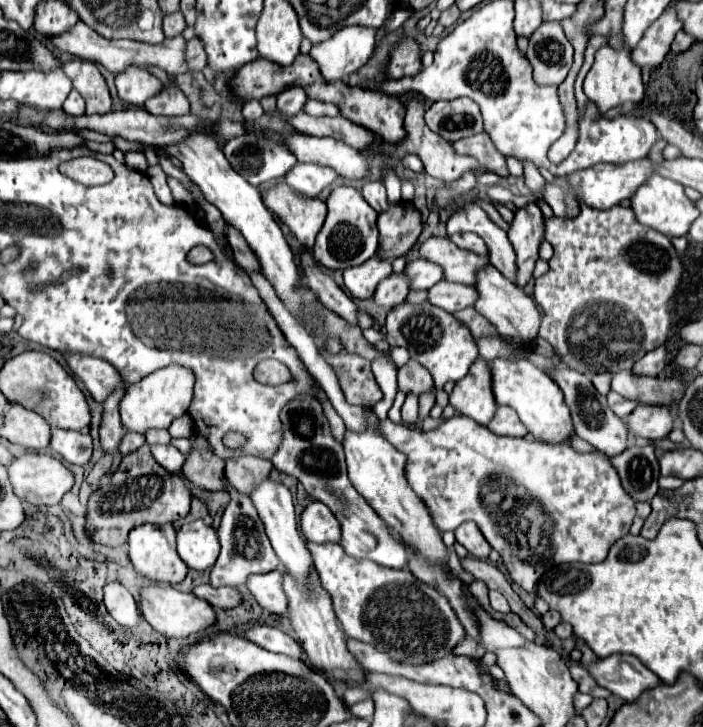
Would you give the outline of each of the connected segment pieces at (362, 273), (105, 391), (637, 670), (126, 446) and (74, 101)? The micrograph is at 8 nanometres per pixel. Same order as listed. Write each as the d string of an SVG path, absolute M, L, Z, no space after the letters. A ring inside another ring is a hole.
M372 257L360 267L344 269L344 285L358 299L370 299L376 285L392 273L392 263L382 257Z
M62 353L66 363L70 365L70 369L84 381L86 389L92 393L92 397L96 401L104 401L114 387L120 383L120 373L116 373L116 369L104 361L104 359L96 359L92 355L80 355L80 353Z
M626 653L598 659L596 663L586 665L586 671L600 687L622 697L624 701L634 701L640 693L660 683L660 679L638 661L638 657Z
M126 433L124 435L124 439L122 439L122 443L120 443L120 453L130 453L130 451L134 451L134 449L140 449L140 445L144 445L146 443L146 437L142 435L142 433Z
M72 89L68 99L64 101L64 113L72 115L72 117L80 117L84 113L84 99L80 97L80 93L76 89Z

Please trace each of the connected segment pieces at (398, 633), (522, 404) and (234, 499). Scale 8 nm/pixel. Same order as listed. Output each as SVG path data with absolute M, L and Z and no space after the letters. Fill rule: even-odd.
M308 543L324 589L330 593L336 617L348 637L376 645L392 659L420 665L450 653L466 633L452 607L432 587L416 581L408 569L388 569L372 561L352 561L338 543Z
M496 357L490 361L492 373L492 391L498 405L512 407L520 421L528 427L528 431L536 439L544 441L566 441L572 431L572 419L568 417L568 407L564 405L564 397L560 387L536 365L526 359L502 359Z
M224 479L224 489L230 493L230 503L228 503L228 507L222 515L222 523L218 527L222 551L220 551L216 565L212 567L210 585L212 587L220 587L220 585L238 587L238 585L244 585L246 577L252 573L270 573L270 571L278 569L280 561L270 545L268 535L264 533L264 523L260 521L252 501L246 495L242 495L240 491L236 491L228 479Z

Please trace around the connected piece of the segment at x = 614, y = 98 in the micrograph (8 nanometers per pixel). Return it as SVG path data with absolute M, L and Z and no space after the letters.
M604 45L596 51L596 59L592 69L588 71L584 79L584 93L590 101L596 101L596 107L600 113L606 113L608 109L622 105L626 101L638 103L644 97L644 83L640 67L632 61L632 55L628 49L614 49L610 45Z

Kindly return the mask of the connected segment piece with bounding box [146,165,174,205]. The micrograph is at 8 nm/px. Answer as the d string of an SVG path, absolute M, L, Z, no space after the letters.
M155 165L148 167L146 174L151 179L150 182L158 199L166 205L172 205L174 200L166 181L166 174L163 172L161 166Z

